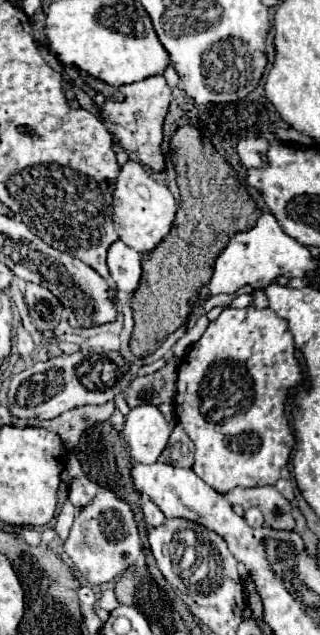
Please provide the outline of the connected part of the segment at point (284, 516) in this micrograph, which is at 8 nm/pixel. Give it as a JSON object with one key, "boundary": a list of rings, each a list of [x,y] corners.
{"boundary":[[[259,486],[259,488],[235,488],[225,494],[231,504],[241,504],[245,510],[257,506],[263,516],[265,524],[275,530],[293,530],[295,518],[291,514],[291,502],[277,492],[275,486]]]}

